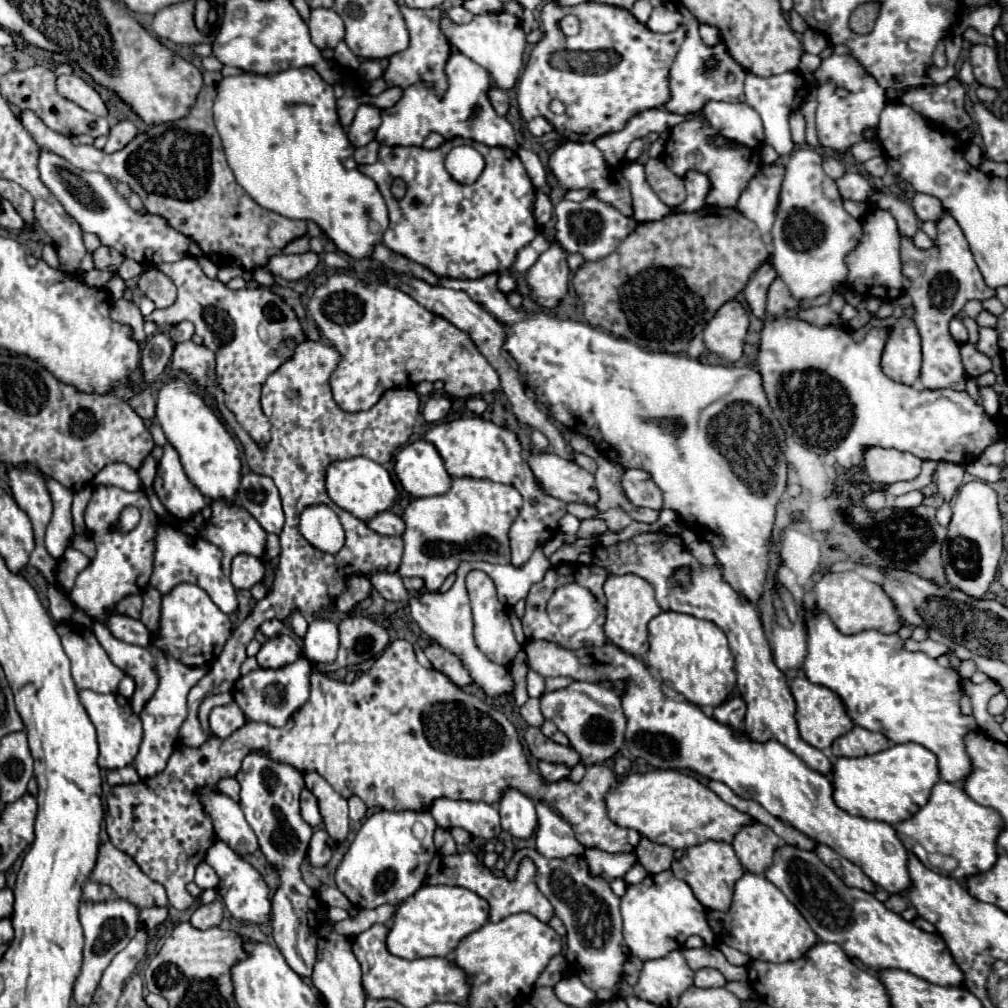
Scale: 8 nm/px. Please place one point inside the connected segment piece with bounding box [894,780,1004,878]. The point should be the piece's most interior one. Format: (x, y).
(952, 824)

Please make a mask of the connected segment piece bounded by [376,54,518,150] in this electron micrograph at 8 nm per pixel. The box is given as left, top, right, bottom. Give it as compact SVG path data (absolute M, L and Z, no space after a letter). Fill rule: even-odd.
M452 54L446 64L448 92L444 98L438 98L434 90L422 82L404 90L402 98L388 110L382 112L382 124L376 132L376 140L386 146L422 146L430 132L442 134L446 140L454 136L472 138L486 146L518 148L515 129L502 116L498 116L490 104L488 92L492 88L492 76L480 68L480 64L468 60L464 54ZM480 106L480 112L474 114L474 108Z

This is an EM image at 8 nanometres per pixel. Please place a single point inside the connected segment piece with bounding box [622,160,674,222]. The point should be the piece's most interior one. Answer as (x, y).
(647, 206)

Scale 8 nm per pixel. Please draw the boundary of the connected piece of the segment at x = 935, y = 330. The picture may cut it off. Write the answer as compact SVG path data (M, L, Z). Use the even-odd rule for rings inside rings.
M948 210L942 212L936 222L938 242L922 250L912 238L902 236L900 242L900 258L902 258L902 274L904 274L904 292L912 298L914 306L914 324L922 338L922 370L920 384L930 390L938 388L954 388L964 390L964 364L960 358L960 344L952 340L948 332L948 322L962 312L966 300L986 300L996 294L994 288L984 284L980 270L972 258L968 242L964 240L964 232Z

